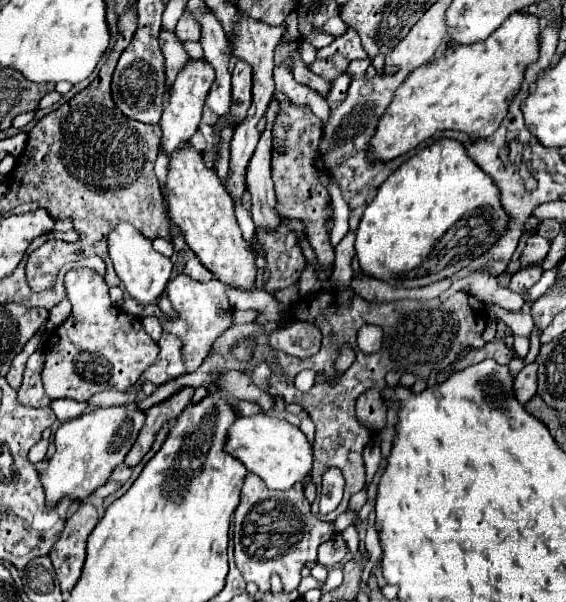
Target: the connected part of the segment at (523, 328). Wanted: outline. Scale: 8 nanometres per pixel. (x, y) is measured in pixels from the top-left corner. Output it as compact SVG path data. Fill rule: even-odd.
M528 300L524 304L524 308L518 312L506 312L502 310L500 306L494 306L490 310L490 318L498 318L502 322L506 322L506 326L516 334L516 336L526 336L530 338L532 334L532 328L534 328L534 322L532 322L532 316L530 316L530 306L532 306L532 300Z

